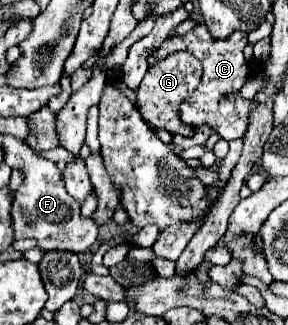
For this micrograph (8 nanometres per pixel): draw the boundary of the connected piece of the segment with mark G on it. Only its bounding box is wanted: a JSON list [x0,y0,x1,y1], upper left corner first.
[136,51,202,137]

